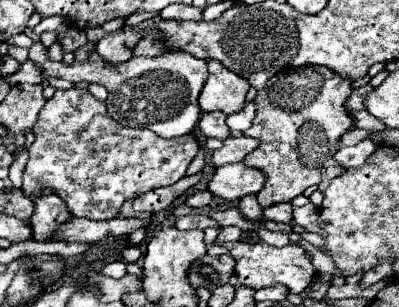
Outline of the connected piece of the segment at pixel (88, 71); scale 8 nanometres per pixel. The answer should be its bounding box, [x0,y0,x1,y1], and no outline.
[28,42,206,138]

